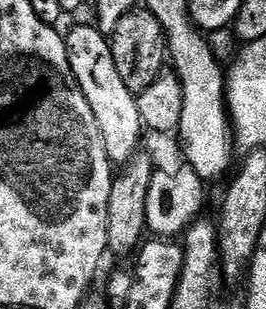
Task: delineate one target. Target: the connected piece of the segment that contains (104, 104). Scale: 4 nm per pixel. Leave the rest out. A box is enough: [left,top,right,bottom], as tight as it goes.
[67,25,142,164]

